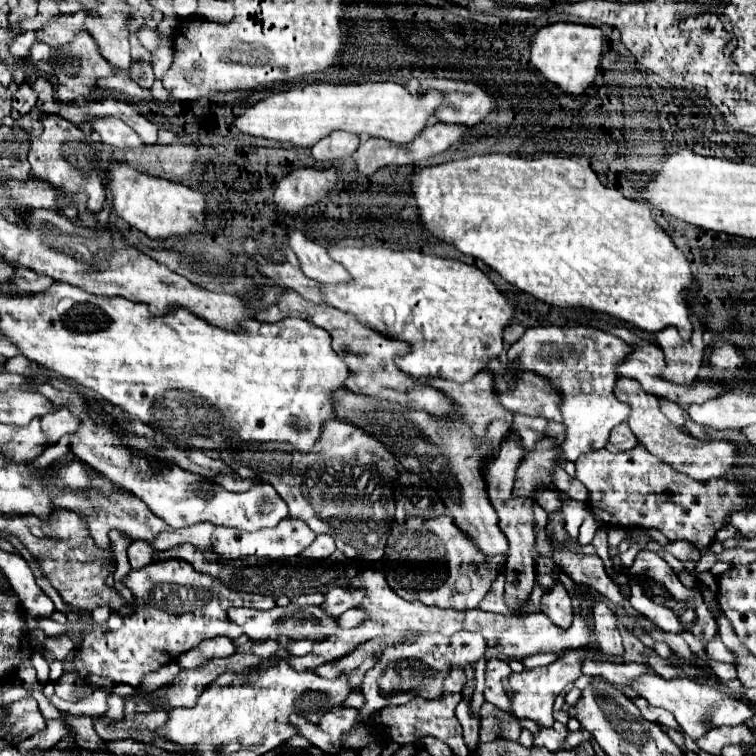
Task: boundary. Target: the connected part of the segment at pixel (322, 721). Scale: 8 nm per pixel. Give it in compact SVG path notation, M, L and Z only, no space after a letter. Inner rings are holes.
M333 707L319 717L319 723L311 723L299 715L291 715L289 723L297 729L297 735L305 737L313 747L323 753L339 753L341 751L341 735L355 725L355 709Z

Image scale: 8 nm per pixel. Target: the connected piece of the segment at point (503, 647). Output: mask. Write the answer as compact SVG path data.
M473 609L473 611L467 611L467 617L469 617L469 625L465 629L481 633L487 641L487 651L484 655L487 659L509 659L509 657L525 659L535 653L563 653L565 649L587 647L593 637L593 631L583 617L575 617L569 629L555 627L551 619L547 619L547 615L543 613L527 613L519 617L519 615L485 613L481 609Z

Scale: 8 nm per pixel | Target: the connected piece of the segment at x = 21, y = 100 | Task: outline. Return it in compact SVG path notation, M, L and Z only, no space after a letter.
M21 83L13 95L13 109L17 109L21 115L27 115L35 107L35 103L37 103L37 93L31 89L29 83Z

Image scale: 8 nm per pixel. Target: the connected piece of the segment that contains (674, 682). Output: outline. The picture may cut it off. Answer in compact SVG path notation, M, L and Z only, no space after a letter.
M645 673L645 675L639 675L633 685L635 693L643 699L647 699L653 707L661 707L661 709L667 709L673 713L673 717L677 719L677 723L683 727L683 731L691 737L691 739L697 739L701 735L705 735L705 725L711 721L711 711L713 711L713 705L715 701L719 701L723 697L721 689L709 681L695 681L695 679L689 679L689 677L677 677L677 679L661 679L659 675L655 673Z

